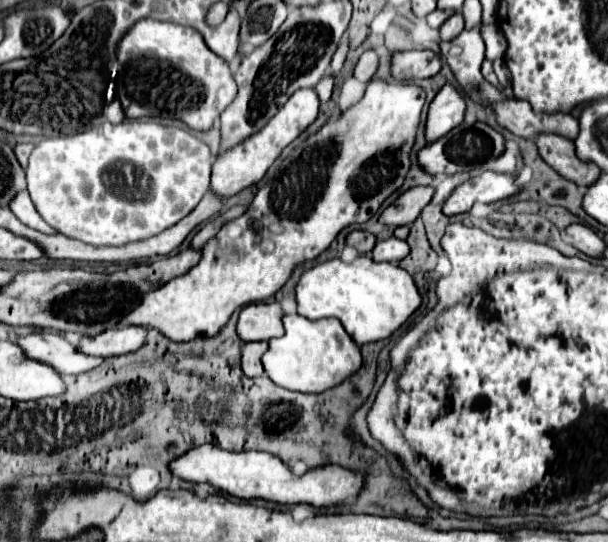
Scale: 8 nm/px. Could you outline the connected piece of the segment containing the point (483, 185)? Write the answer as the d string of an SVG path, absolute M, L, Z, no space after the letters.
M482 171L480 175L470 177L464 185L456 187L454 193L444 203L446 215L468 213L474 203L496 203L506 197L520 193L522 187L516 183L516 175L496 173L496 171Z

